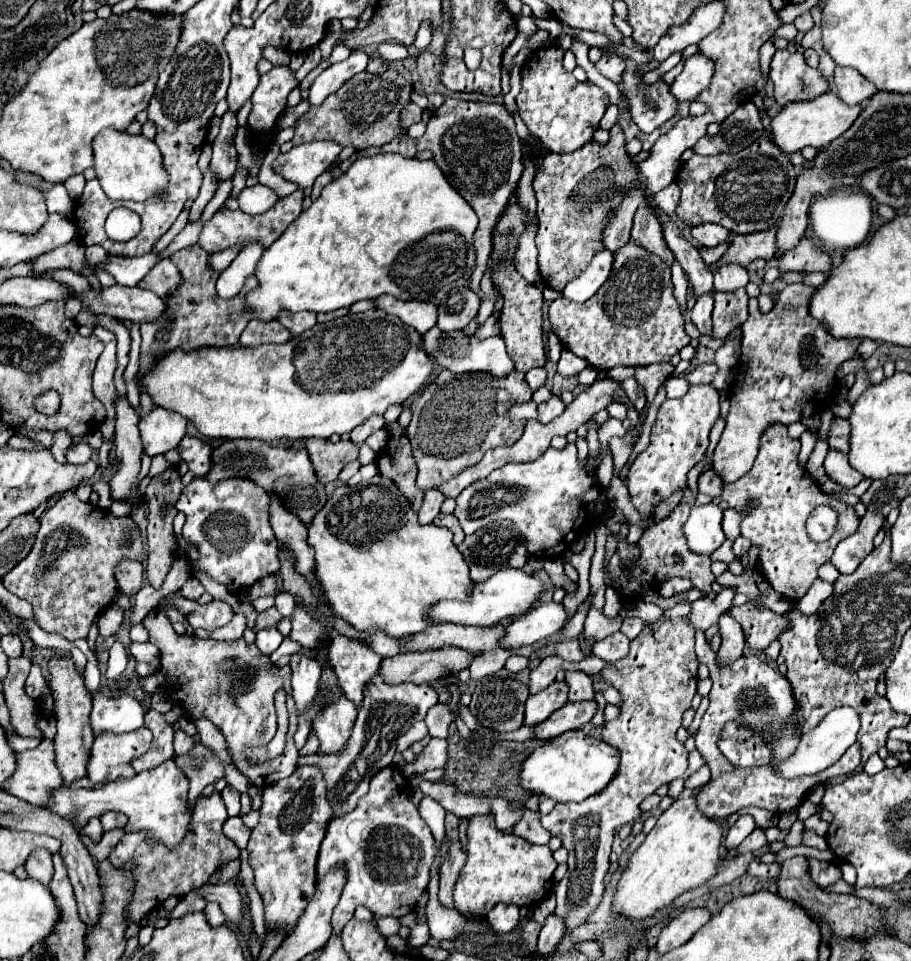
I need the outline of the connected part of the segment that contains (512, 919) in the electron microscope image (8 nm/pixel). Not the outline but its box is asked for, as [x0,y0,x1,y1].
[487,904,519,934]

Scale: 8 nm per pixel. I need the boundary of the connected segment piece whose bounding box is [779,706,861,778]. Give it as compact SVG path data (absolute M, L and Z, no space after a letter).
M849 706L831 710L815 730L803 734L803 740L797 746L795 754L789 760L781 762L779 772L783 774L784 778L797 778L797 776L805 776L805 774L817 774L817 772L833 766L847 752L847 748L857 740L859 726L861 726L861 720L859 720L857 710L853 710Z

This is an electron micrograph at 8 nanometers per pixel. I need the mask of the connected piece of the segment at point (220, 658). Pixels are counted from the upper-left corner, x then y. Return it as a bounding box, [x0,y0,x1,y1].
[141,610,299,786]

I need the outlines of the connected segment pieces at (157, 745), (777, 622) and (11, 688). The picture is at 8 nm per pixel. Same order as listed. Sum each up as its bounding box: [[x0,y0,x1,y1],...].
[[133,710,175,772],[729,604,785,650],[3,656,43,738]]

